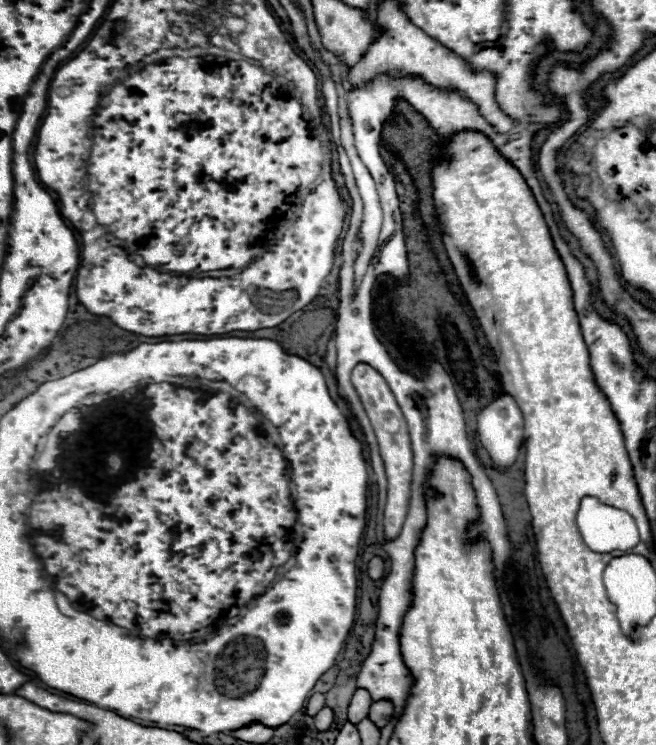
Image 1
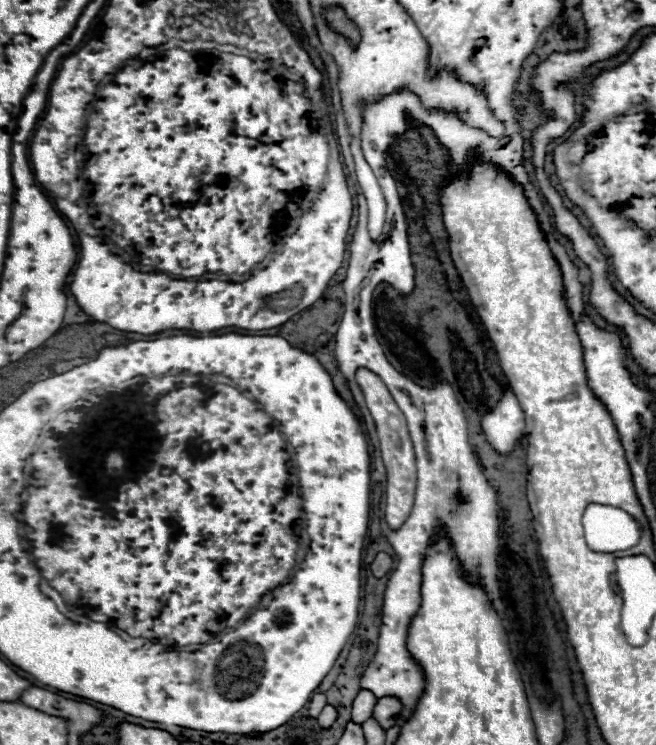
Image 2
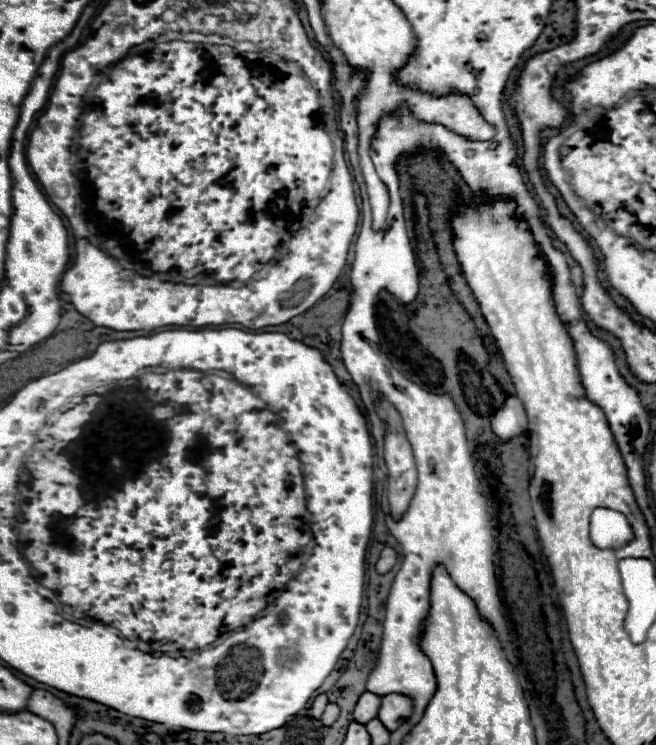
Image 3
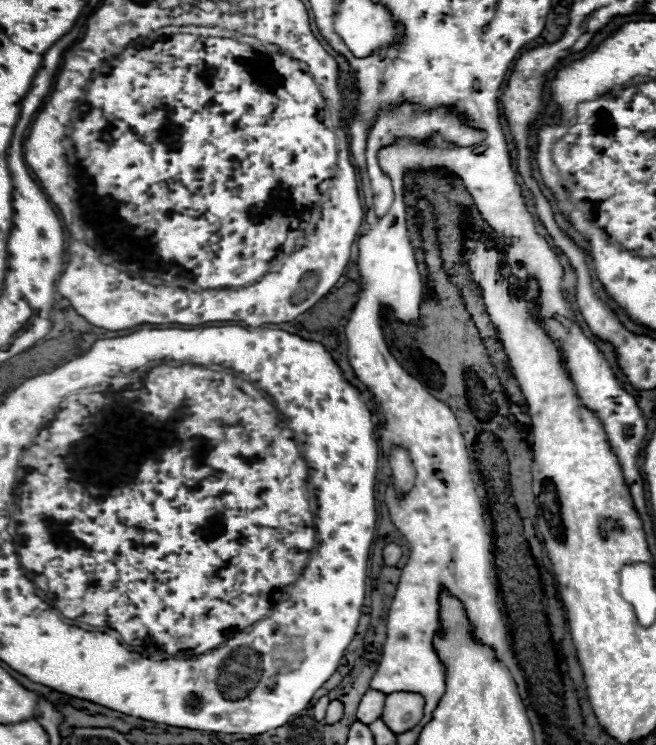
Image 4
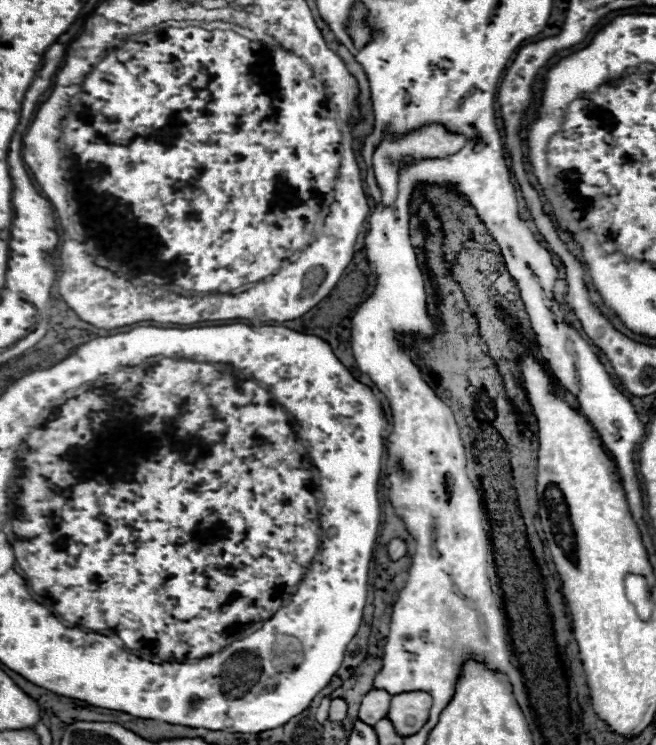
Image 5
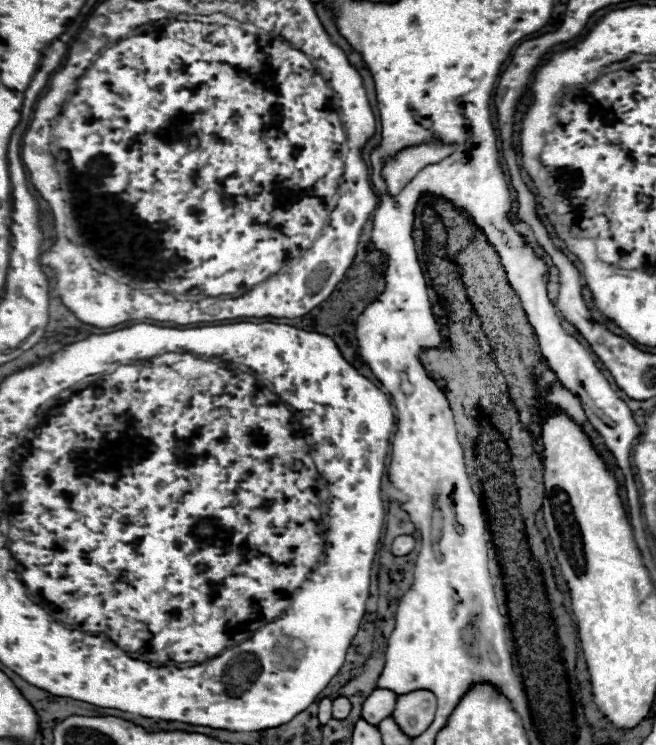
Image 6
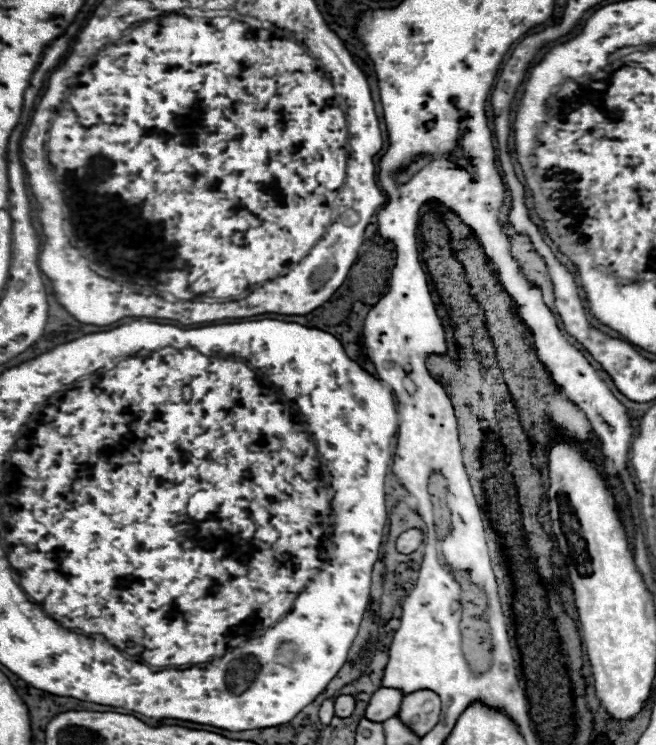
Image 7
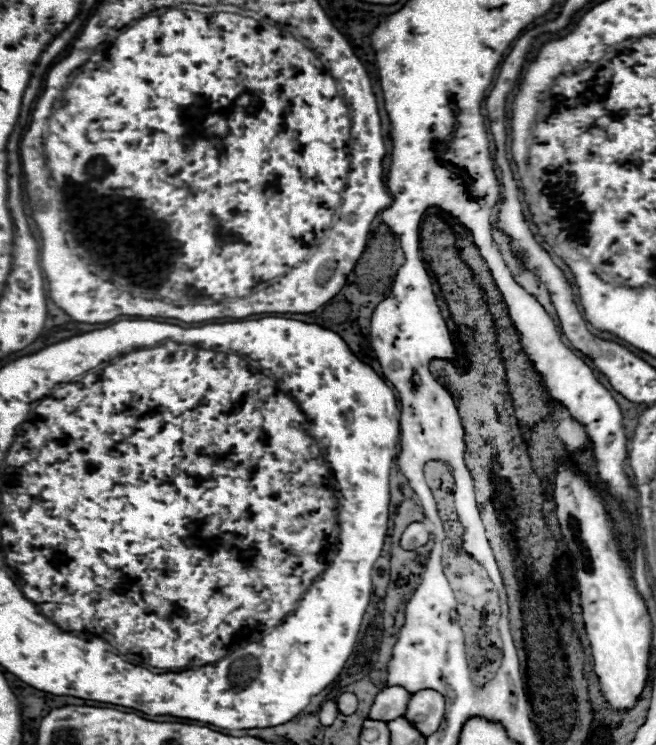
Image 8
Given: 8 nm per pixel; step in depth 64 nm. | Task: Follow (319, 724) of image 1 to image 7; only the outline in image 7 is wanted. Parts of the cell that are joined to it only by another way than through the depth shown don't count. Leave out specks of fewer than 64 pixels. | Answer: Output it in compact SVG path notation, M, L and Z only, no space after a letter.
M338 696L334 700L334 710L336 710L336 716L340 718L346 718L354 712L354 706L356 706L356 700L352 696Z

